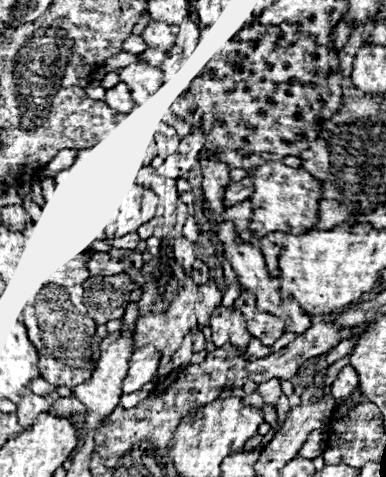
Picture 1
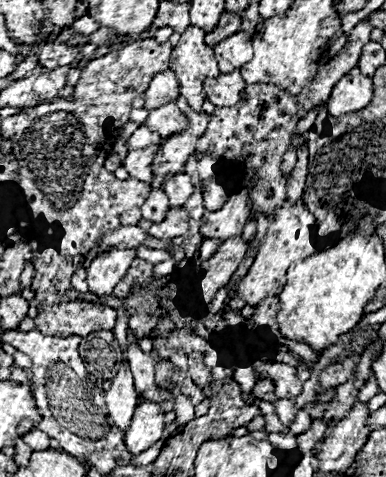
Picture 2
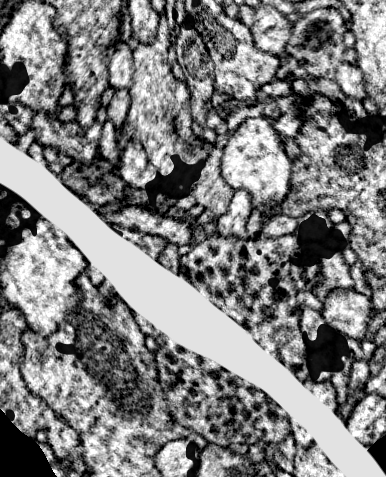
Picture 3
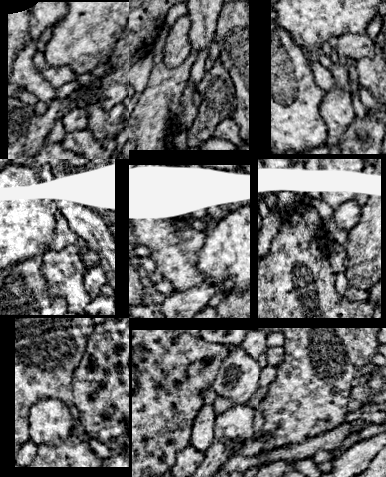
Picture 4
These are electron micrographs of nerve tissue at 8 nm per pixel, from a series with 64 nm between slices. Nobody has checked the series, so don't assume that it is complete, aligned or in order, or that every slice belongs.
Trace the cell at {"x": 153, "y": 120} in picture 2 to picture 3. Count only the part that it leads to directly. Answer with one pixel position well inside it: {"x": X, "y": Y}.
{"x": 345, "y": 309}

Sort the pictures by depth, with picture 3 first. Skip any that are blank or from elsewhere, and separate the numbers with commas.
3, 4, 1, 2

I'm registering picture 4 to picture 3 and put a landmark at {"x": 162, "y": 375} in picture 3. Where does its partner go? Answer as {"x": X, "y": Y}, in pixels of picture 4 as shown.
{"x": 87, "y": 347}

